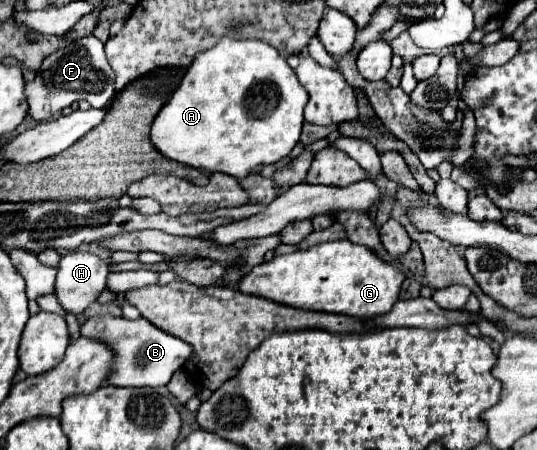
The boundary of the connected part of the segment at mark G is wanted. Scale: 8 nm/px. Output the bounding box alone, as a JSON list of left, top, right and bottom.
[237,240,407,320]

